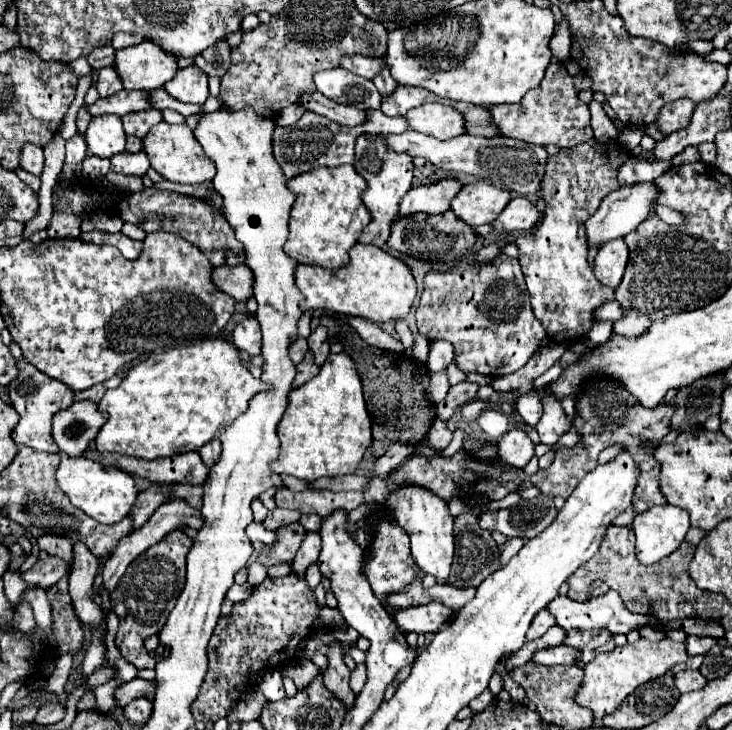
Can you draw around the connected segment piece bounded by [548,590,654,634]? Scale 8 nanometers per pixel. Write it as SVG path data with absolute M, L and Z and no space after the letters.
M608 590L602 596L590 598L588 602L574 602L568 596L556 596L556 600L552 600L552 604L548 604L548 612L556 618L556 624L562 626L564 630L570 630L570 628L580 628L580 630L608 628L612 634L628 634L630 630L640 630L644 626L652 628L652 622L654 622L652 616L628 612L624 608L624 604L620 604L620 596L612 590Z

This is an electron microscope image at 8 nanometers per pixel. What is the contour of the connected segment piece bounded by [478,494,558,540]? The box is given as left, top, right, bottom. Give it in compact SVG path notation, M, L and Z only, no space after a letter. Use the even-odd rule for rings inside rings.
M540 494L534 500L520 500L516 506L506 510L484 512L478 516L478 524L490 532L498 530L508 538L520 536L528 540L548 528L548 524L556 518L556 512L558 508L554 506L552 498Z

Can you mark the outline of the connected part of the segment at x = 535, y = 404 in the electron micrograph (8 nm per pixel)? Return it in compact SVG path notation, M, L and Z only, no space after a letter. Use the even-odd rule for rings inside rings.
M536 394L520 396L518 404L516 404L516 410L524 418L524 422L530 424L530 426L536 426L538 420L540 420L540 416L542 416L542 404L540 404L540 400L538 400Z

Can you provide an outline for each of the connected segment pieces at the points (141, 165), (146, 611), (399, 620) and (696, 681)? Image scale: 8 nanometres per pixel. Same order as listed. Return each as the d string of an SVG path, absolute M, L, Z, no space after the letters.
M120 152L116 156L110 158L112 172L122 172L122 174L136 174L136 176L144 176L146 170L150 168L150 160L144 152Z
M170 532L162 542L142 552L120 578L118 586L110 594L112 610L120 618L120 628L116 634L116 646L122 656L134 664L138 670L154 668L156 660L152 660L150 652L144 648L144 640L152 634L160 632L160 626L168 618L168 612L176 604L180 590L184 588L184 572L186 572L186 554L192 548L192 540L180 532Z
M424 604L424 606L394 610L390 612L390 618L406 632L426 634L426 632L436 632L448 620L450 614L452 610L446 608L444 604Z
M688 670L688 672L680 672L680 674L674 674L674 680L676 680L676 686L678 690L684 694L684 692L694 692L694 690L700 690L706 686L706 678L696 670Z

